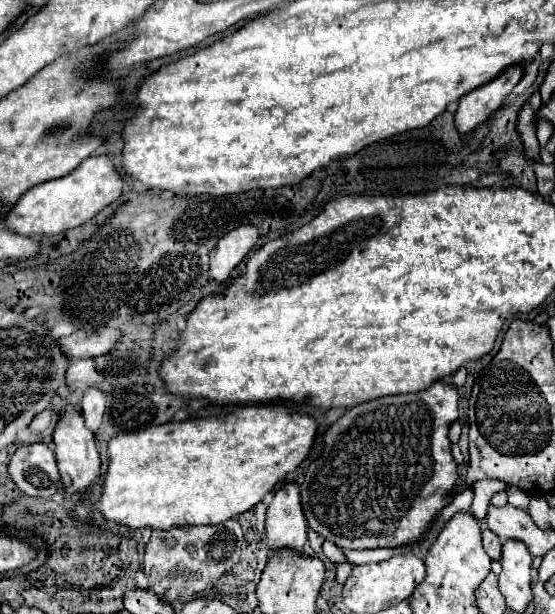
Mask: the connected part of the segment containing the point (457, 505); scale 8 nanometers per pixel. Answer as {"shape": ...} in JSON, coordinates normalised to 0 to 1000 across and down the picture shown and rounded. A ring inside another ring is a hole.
{"shape":[[[845,795],[834,798],[834,801],[827,801],[827,808],[820,808],[820,814],[805,824],[809,834],[805,834],[805,840],[802,840],[802,850],[813,847],[823,834],[841,834],[845,824],[849,824],[849,814],[852,814],[852,805],[849,805]]]}

